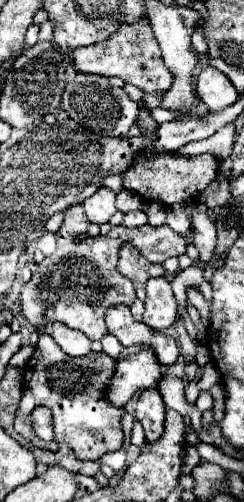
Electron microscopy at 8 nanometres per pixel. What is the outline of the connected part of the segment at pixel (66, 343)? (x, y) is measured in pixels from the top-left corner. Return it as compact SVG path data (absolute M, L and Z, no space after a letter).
M46 321L38 331L54 337L54 341L60 345L60 349L64 353L68 353L70 357L82 357L92 351L90 339L84 333L70 329L68 325L64 325L60 321Z

